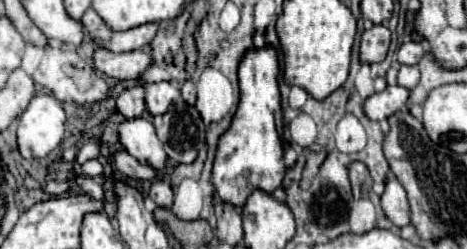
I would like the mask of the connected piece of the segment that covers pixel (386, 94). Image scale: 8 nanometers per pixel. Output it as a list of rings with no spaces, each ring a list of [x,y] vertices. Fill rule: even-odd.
[[[388,86],[384,92],[378,92],[378,94],[372,94],[370,98],[366,98],[364,114],[374,122],[382,122],[388,116],[392,116],[394,112],[402,110],[406,106],[406,100],[408,100],[406,88]]]

